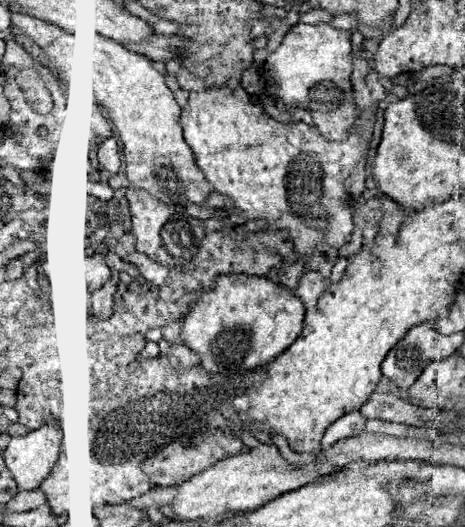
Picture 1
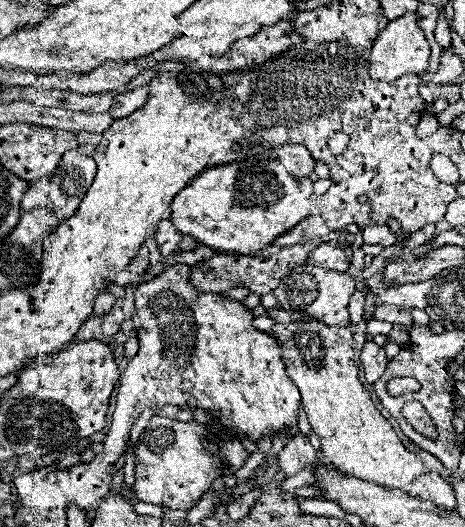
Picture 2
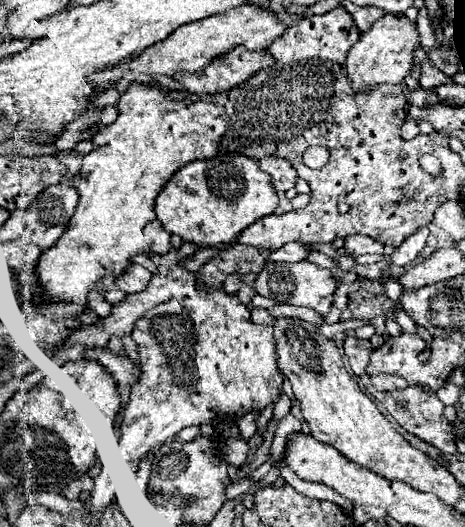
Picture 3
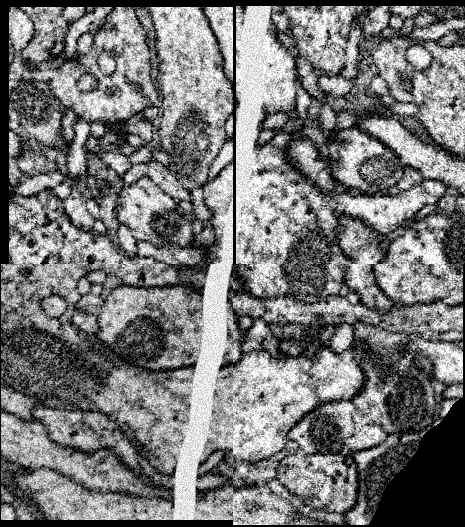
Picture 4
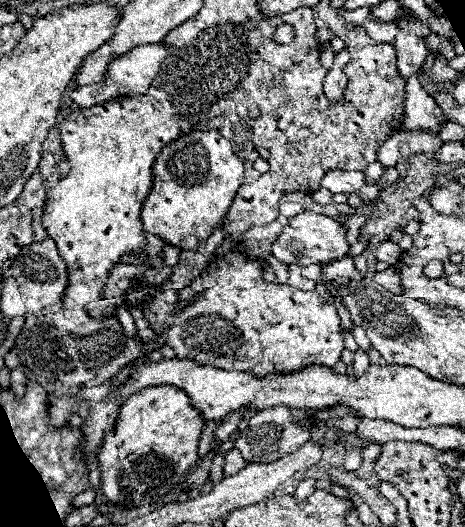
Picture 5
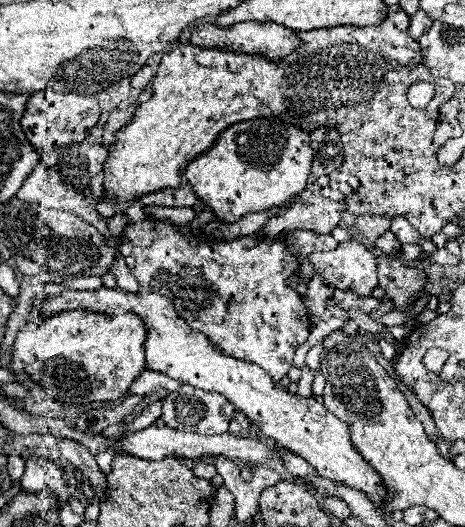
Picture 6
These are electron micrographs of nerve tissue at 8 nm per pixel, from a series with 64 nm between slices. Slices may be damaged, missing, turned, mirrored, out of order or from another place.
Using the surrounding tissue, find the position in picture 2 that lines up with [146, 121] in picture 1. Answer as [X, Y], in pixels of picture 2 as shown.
[337, 405]

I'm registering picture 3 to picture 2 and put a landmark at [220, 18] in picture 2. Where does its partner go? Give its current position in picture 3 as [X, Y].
[202, 47]

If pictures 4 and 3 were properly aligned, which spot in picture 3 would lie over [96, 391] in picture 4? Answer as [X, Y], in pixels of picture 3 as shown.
[230, 107]

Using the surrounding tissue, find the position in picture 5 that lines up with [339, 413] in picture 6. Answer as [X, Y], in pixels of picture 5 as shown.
[401, 358]

